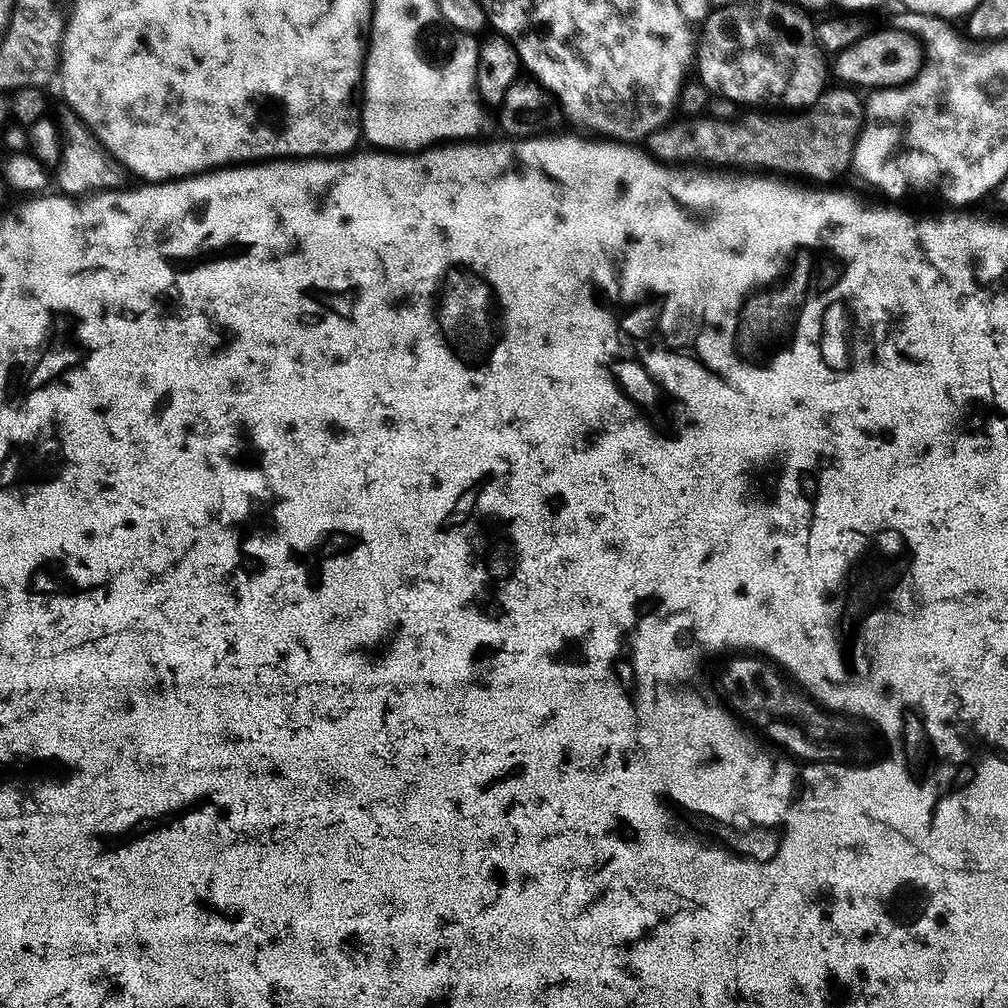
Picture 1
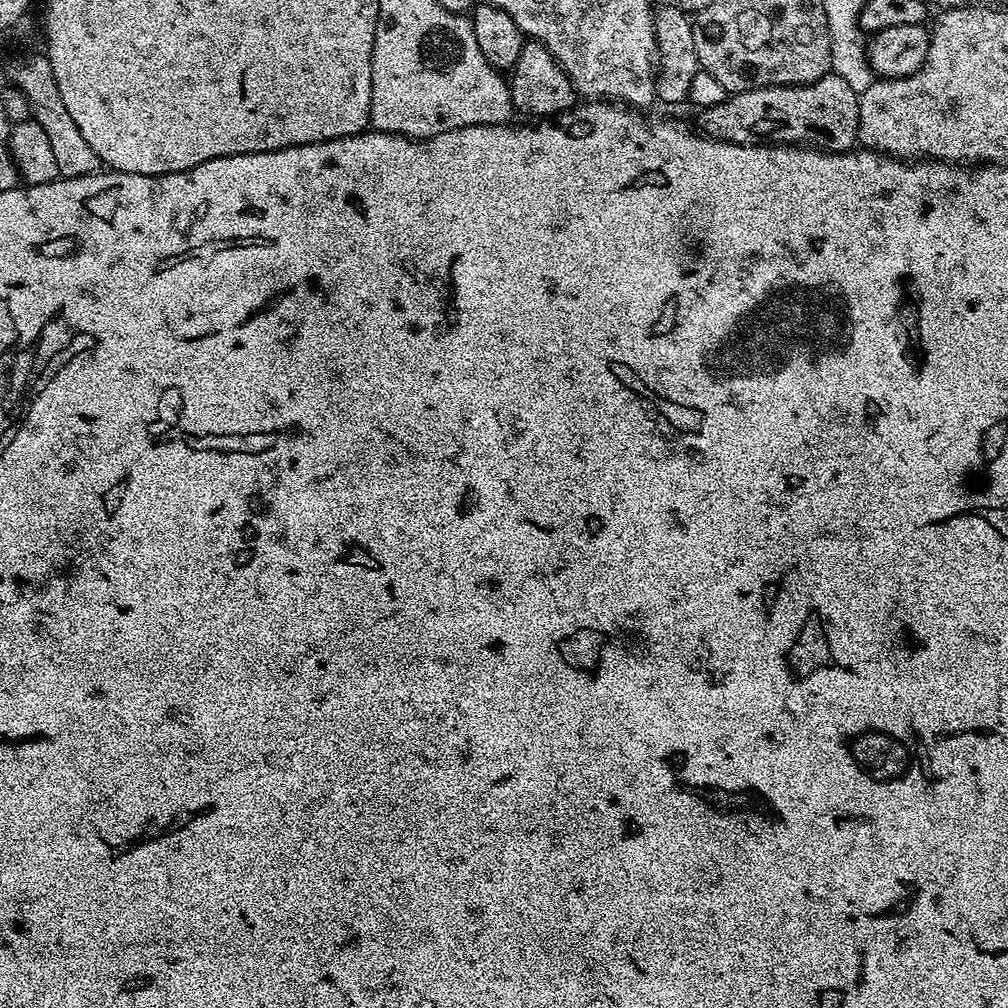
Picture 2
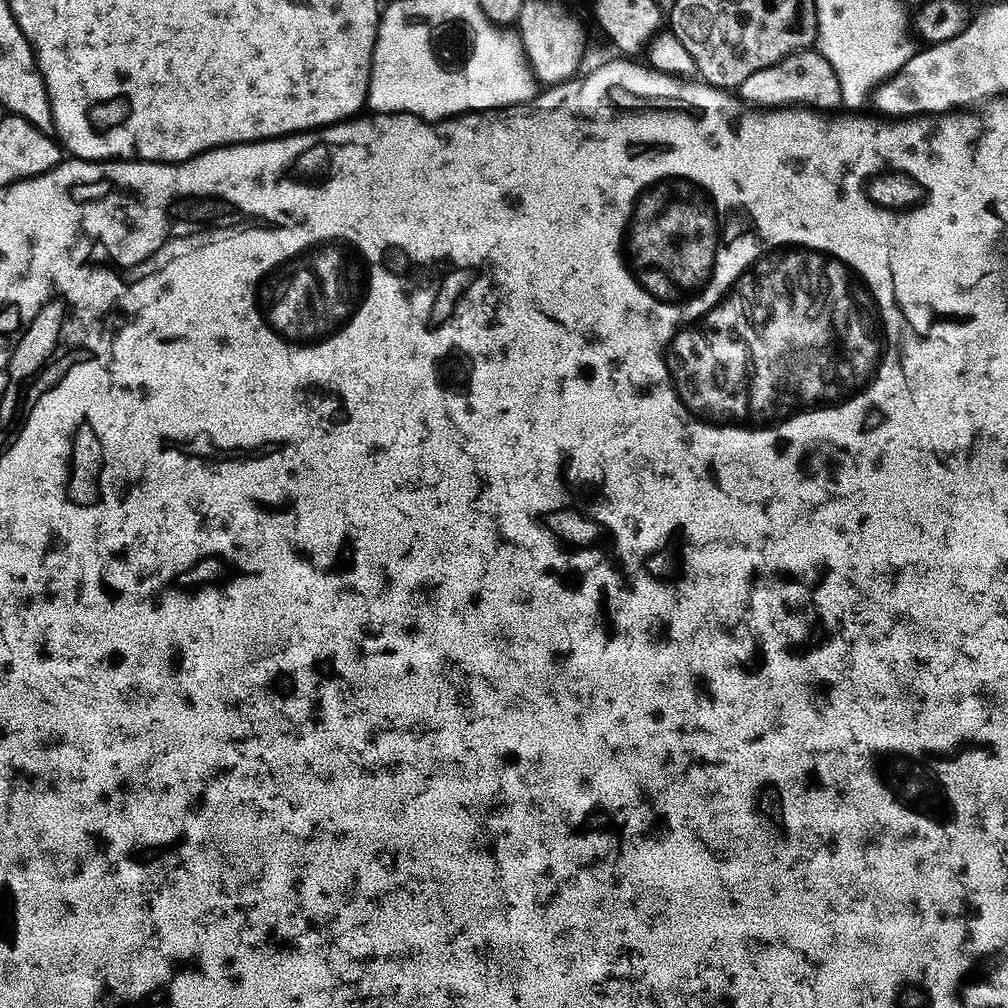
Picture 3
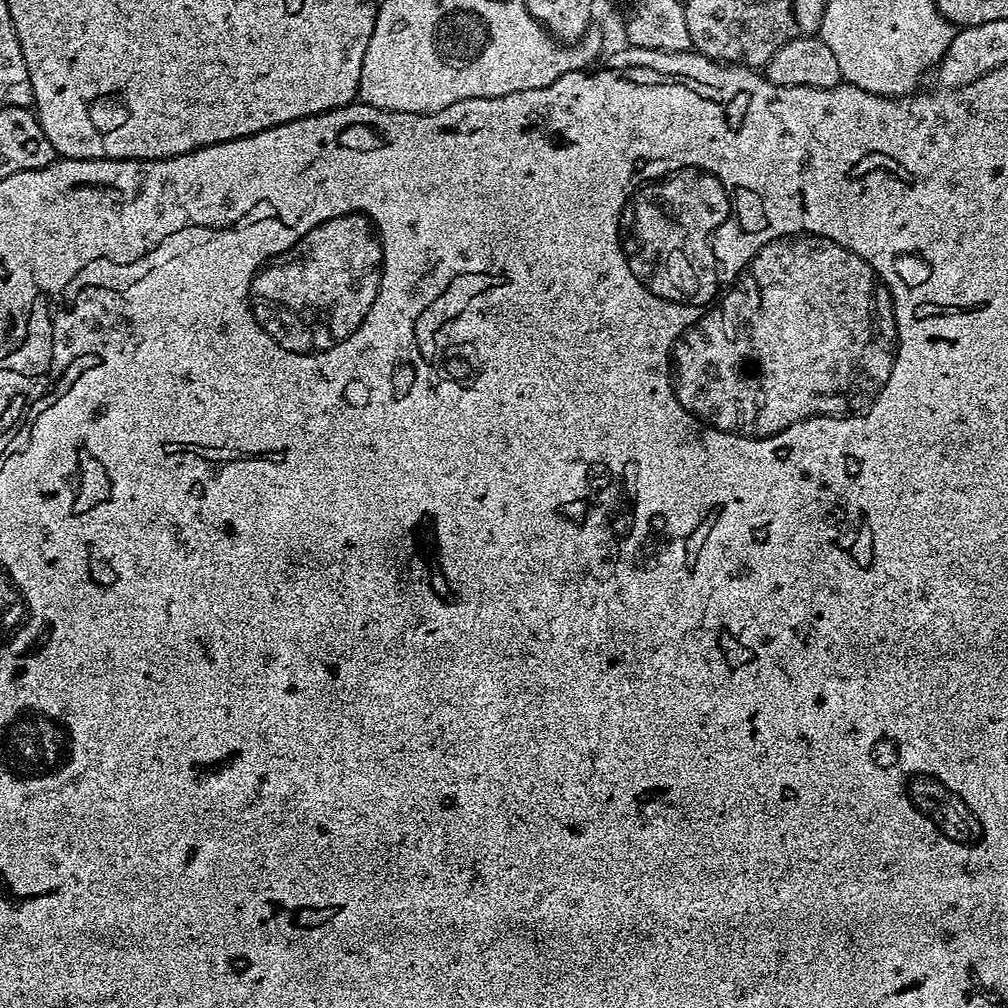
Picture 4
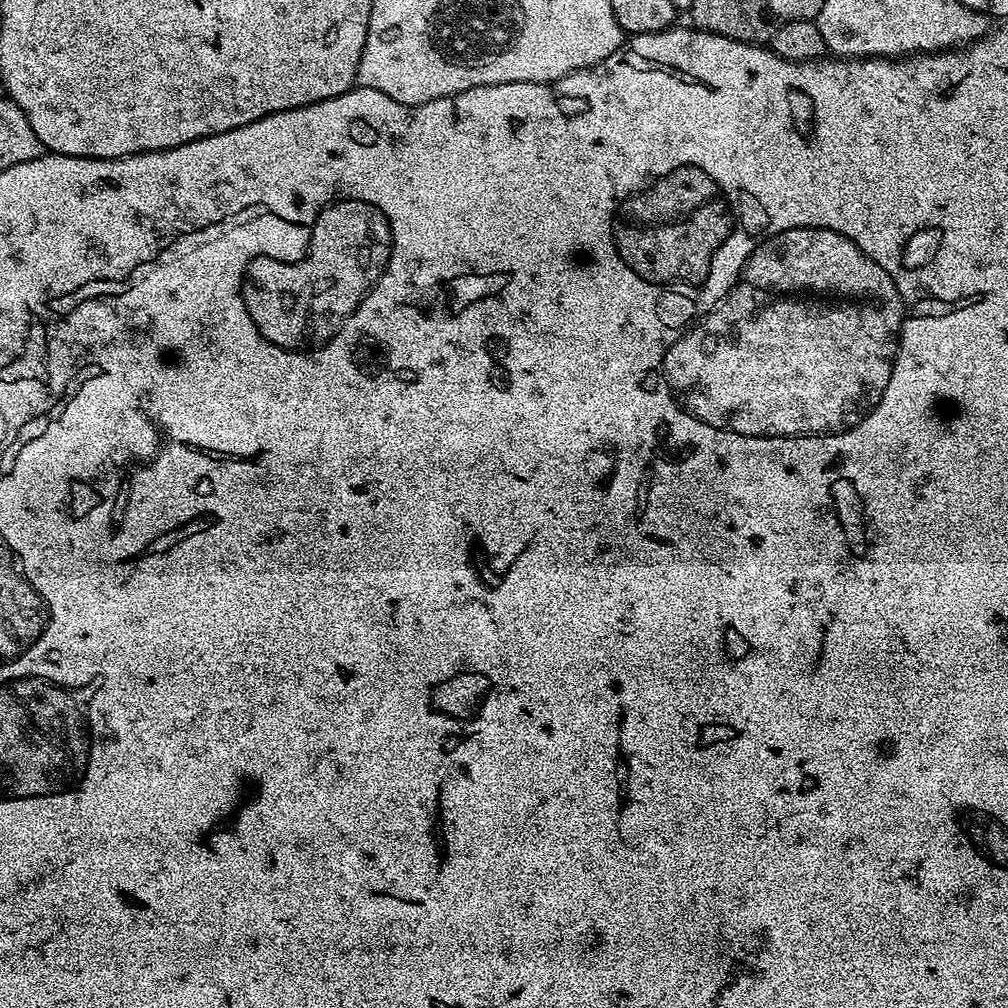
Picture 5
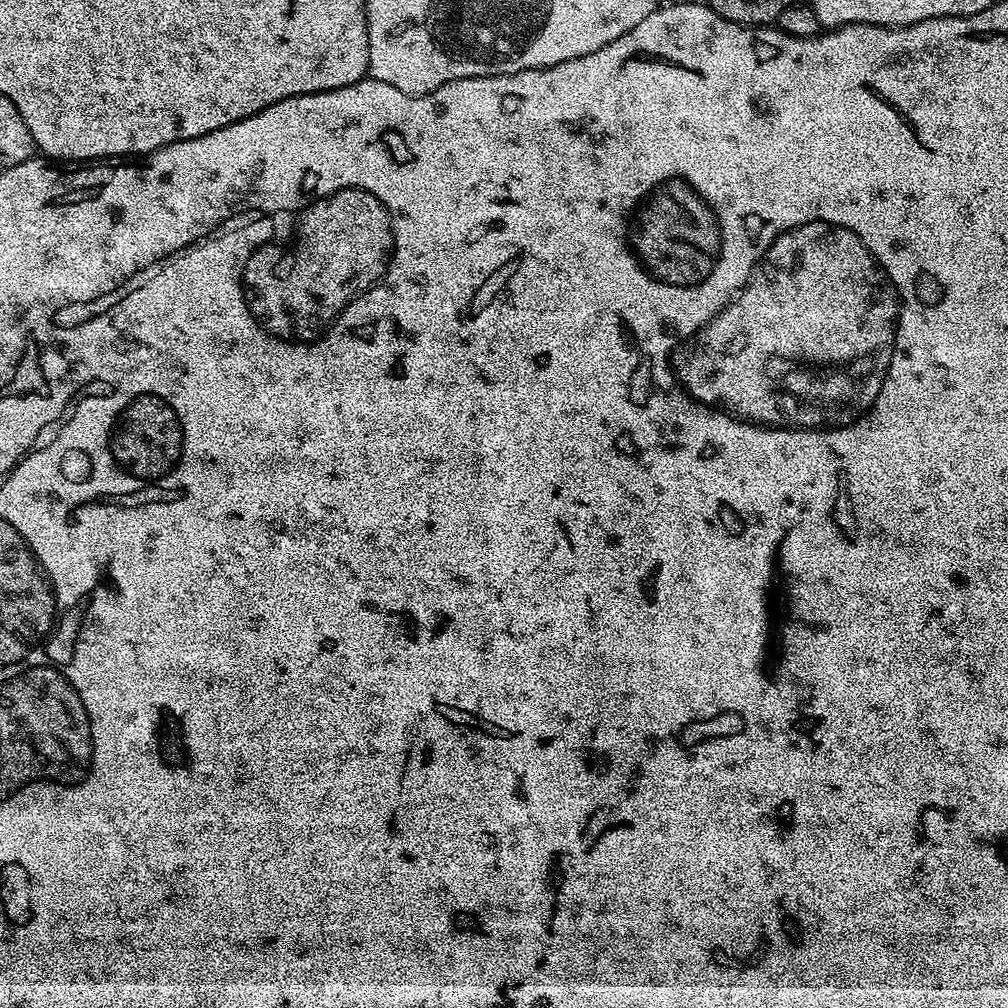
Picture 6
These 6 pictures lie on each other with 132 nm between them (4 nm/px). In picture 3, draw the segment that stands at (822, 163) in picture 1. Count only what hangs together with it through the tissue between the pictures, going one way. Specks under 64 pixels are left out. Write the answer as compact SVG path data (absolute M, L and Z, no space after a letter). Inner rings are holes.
M818 50L795 52L774 66L766 66L766 70L757 70L740 84L738 95L741 101L764 110L789 106L836 110L842 104L842 86L838 86L838 74L834 74L834 66L830 66L830 62L826 62Z

